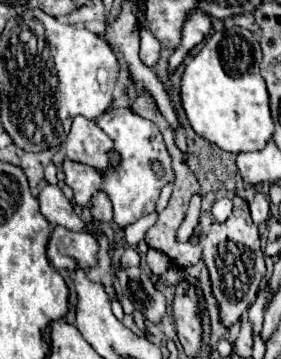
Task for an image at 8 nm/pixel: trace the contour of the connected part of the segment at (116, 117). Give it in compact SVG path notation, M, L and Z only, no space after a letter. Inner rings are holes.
M110 109L104 115L100 115L98 125L114 141L114 149L120 155L120 163L116 167L110 167L106 175L100 175L96 169L88 167L88 165L74 163L74 161L66 159L64 161L64 175L66 175L64 181L74 191L74 201L82 207L88 205L92 193L106 191L112 199L112 205L114 205L114 221L120 227L126 227L130 223L136 223L142 215L148 215L154 211L154 205L160 197L160 189L166 183L174 181L172 159L166 151L160 129L152 121L136 115L132 109ZM154 159L158 159L164 165L164 173L166 173L164 179L158 179L150 169Z

